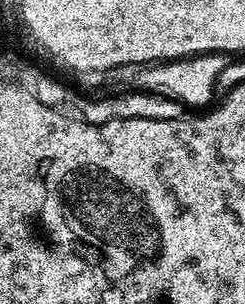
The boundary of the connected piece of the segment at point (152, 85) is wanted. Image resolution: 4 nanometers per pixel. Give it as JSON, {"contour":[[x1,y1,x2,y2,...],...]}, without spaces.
{"contour":[[211,52,195,54,189,58,175,58,153,64,128,64,119,66,117,71,104,77,102,90,109,95,120,95,127,92,146,92,173,98,188,108,193,106,207,107,212,96,216,94,217,77,223,72,228,58,225,53]]}

